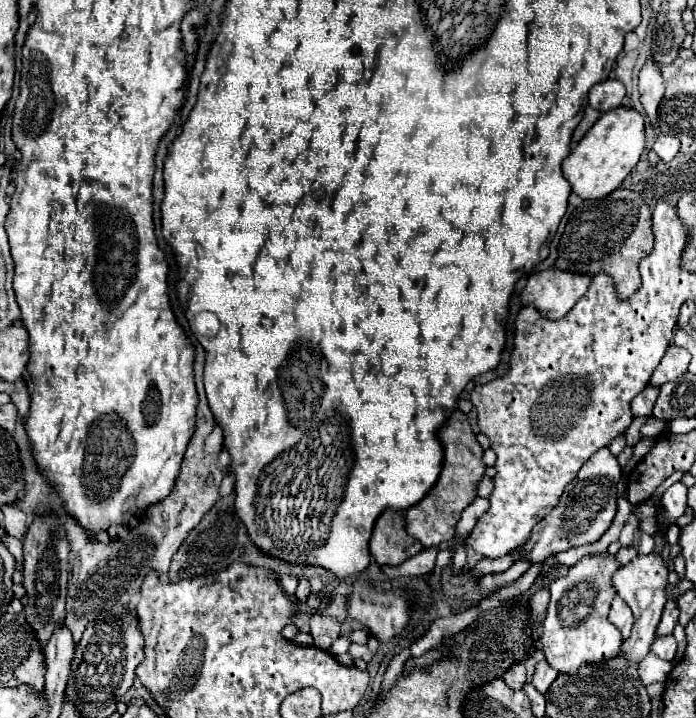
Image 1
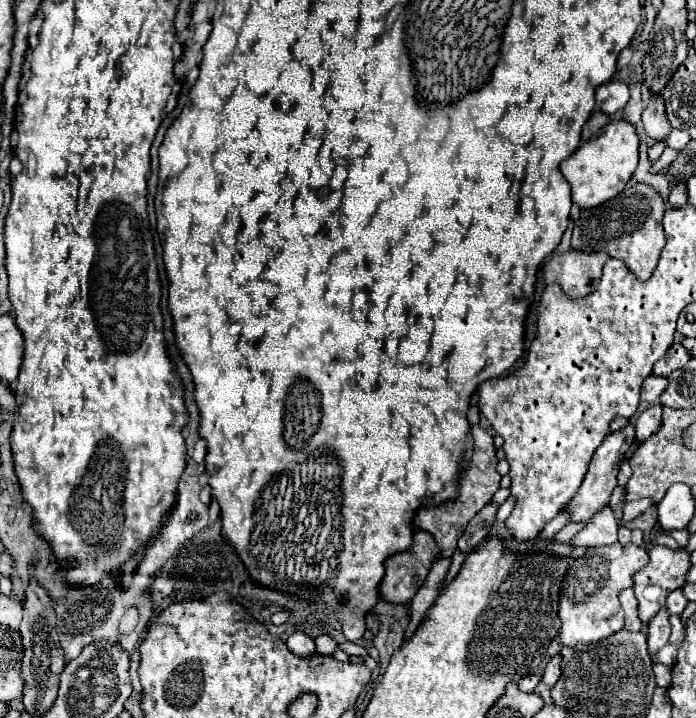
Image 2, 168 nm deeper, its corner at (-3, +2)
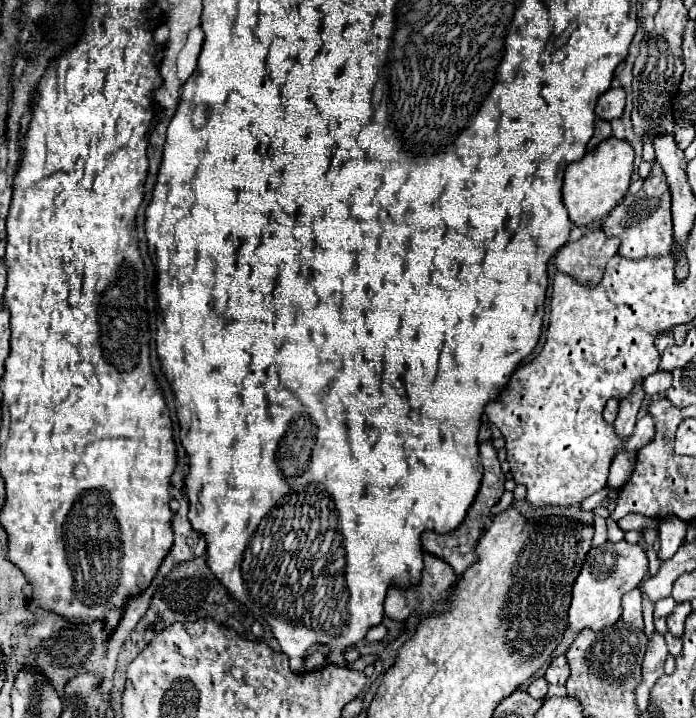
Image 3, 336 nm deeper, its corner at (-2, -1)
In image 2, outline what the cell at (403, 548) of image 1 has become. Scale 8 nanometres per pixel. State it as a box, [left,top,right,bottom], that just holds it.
[380,531,440,605]

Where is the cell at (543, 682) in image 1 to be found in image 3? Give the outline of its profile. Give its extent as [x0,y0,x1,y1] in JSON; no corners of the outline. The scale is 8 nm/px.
[545,656,569,686]

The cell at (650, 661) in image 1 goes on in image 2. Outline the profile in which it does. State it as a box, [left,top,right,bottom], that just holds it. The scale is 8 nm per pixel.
[654,645,676,665]

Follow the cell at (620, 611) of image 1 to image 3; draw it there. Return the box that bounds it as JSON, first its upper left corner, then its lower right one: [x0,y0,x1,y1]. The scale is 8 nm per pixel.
[623,588,643,628]

